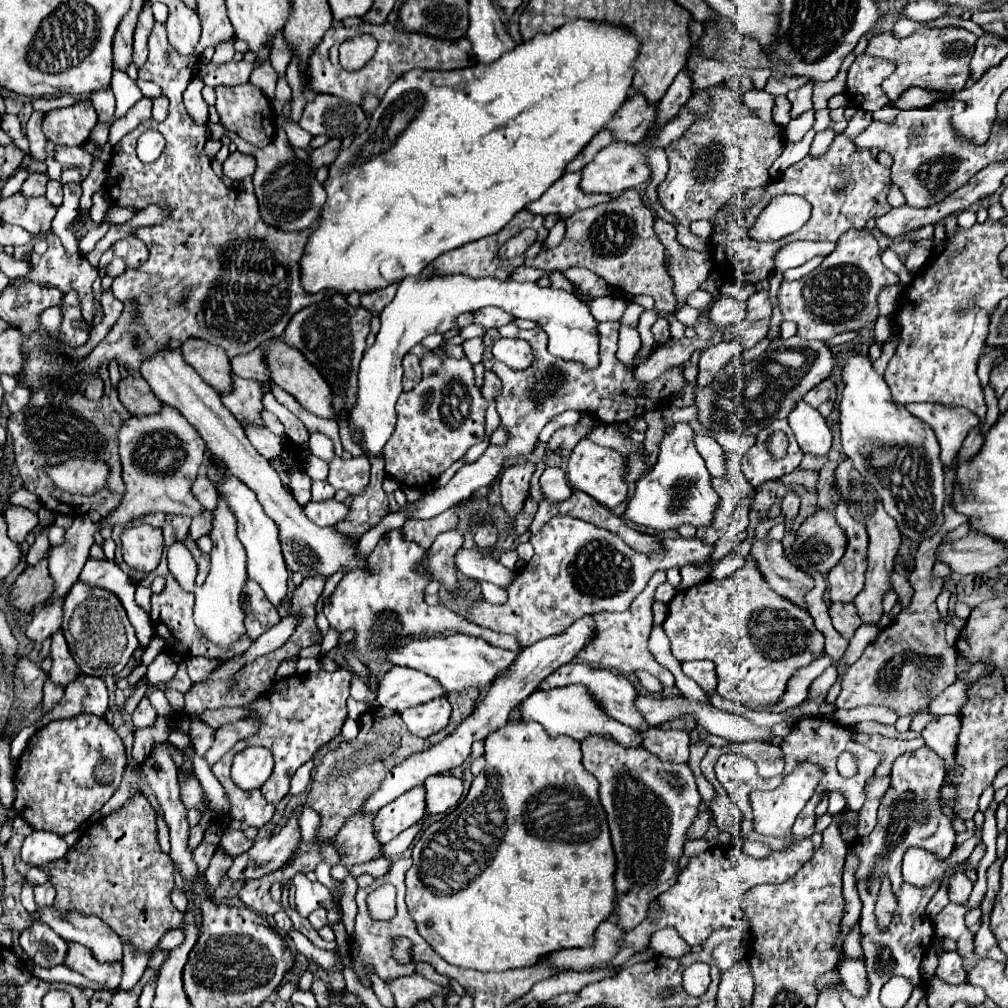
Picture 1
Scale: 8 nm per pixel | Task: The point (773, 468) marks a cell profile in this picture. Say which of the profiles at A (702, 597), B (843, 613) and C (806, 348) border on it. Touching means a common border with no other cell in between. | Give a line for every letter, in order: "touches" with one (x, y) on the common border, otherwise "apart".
A: apart
B: apart
C: touches (777, 419)

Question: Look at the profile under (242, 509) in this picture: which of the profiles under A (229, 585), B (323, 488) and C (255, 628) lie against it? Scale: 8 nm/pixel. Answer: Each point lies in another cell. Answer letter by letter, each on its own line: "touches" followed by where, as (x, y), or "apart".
A: touches (236, 532)
B: apart
C: touches (263, 592)

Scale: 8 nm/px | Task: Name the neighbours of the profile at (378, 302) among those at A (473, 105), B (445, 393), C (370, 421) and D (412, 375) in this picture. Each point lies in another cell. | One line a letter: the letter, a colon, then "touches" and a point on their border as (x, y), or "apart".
A: touches (376, 290)
B: apart
C: touches (391, 300)
D: apart

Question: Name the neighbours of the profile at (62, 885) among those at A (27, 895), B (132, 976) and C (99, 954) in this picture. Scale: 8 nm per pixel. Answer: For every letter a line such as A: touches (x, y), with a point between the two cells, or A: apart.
A: apart
B: touches (133, 948)
C: touches (91, 915)

